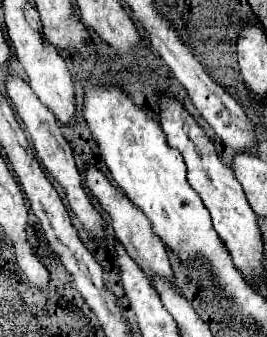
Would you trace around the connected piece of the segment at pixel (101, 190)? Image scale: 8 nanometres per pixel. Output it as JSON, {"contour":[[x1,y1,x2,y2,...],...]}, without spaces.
{"contour":[[85,162,85,184,87,188,91,190,91,194,99,200,99,206,101,210,105,210,111,220,113,220,113,230,115,230,115,236,117,240,127,248,127,252,139,262,139,266,145,270,145,274,149,276,149,280,153,280,153,276,165,276,169,280,173,280,173,272,171,272,171,264,169,264,169,258,167,258,167,252,165,252,165,246,163,242,155,236,153,228,151,228,151,222,147,220,147,216,143,216,143,210,141,208,135,208,135,204,131,204,127,200,127,196,123,192,119,192,107,178,105,174,95,166,95,164,89,164]]}

